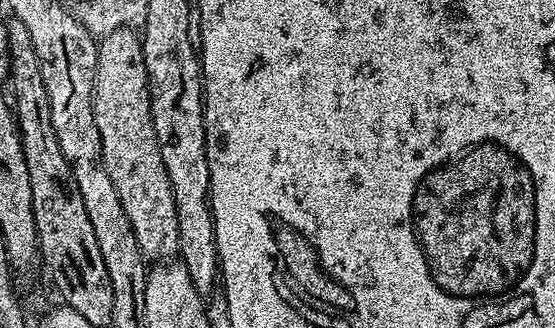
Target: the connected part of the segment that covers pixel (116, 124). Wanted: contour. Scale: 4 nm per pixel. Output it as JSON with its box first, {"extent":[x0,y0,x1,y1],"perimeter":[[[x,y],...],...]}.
{"extent":[92,27,180,261],"perimeter":[[[119,27],[97,42],[92,112],[94,125],[98,125],[98,137],[102,137],[106,173],[110,173],[110,181],[114,181],[114,189],[118,189],[118,201],[122,201],[122,209],[126,209],[126,217],[130,217],[130,229],[134,229],[134,237],[138,237],[138,249],[142,249],[145,260],[172,261],[180,253],[178,209],[174,205],[170,177],[166,177],[166,165],[162,165],[162,149],[158,149],[158,137],[154,133],[146,57],[140,41],[141,36],[133,28]]]}

